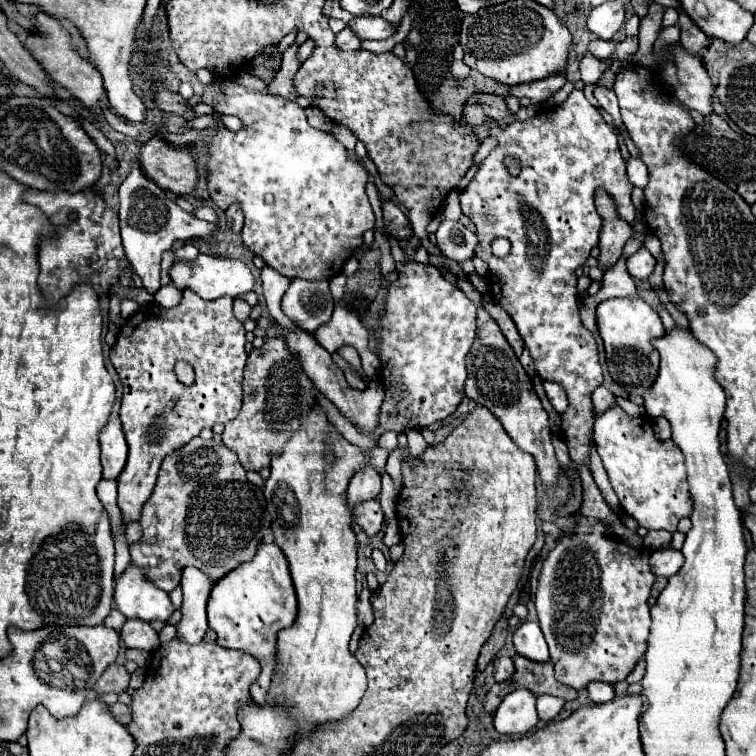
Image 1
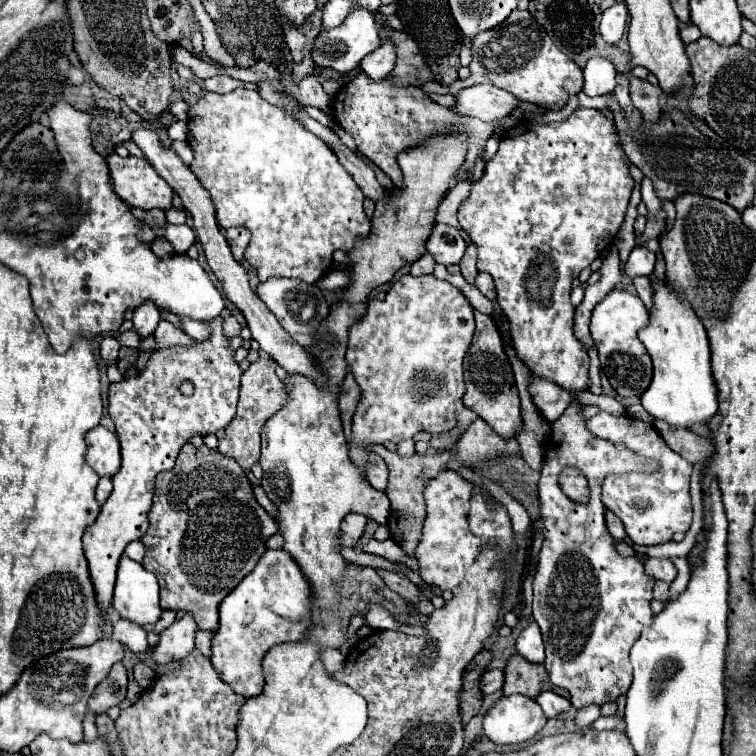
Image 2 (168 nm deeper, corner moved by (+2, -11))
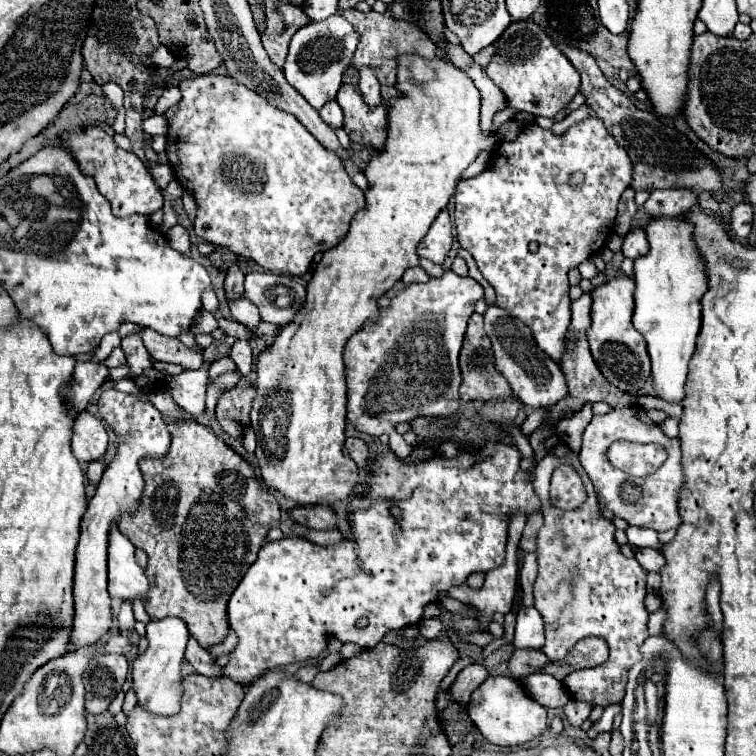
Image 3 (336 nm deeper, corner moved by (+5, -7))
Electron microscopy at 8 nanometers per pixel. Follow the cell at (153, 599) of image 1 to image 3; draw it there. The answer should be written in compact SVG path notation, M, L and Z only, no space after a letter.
M112 525L108 531L108 591L110 597L144 597L148 579L134 561L134 545Z

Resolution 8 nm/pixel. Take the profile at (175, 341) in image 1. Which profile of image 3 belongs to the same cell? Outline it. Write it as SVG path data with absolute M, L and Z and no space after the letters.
M104 391L98 399L102 419L116 431L120 445L114 461L104 471L94 497L88 501L88 509L80 525L80 541L74 563L74 607L76 617L72 621L72 641L68 651L96 645L112 625L110 595L106 587L106 553L108 553L108 527L118 521L120 511L134 511L138 507L144 479L138 469L142 457L162 457L170 447L170 433L160 411L134 395L120 391Z

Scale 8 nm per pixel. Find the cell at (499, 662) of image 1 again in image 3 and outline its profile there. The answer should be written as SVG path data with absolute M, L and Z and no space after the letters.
M472 663L472 665L464 667L460 671L460 675L456 677L454 685L448 689L448 693L452 695L452 701L454 703L460 703L460 705L466 705L470 701L472 691L478 689L484 683L486 677L488 677L486 667L482 667L478 663Z

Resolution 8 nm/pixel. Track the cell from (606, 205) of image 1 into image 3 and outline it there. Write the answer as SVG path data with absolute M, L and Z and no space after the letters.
M586 293L580 299L572 301L572 321L570 327L566 331L566 351L560 359L560 371L562 375L568 379L568 399L562 399L562 403L556 403L556 407L548 407L548 417L542 421L546 427L554 427L560 419L570 417L574 413L578 413L584 403L598 403L598 401L606 401L610 407L630 407L636 405L636 397L630 393L620 391L618 387L614 387L612 383L608 383L604 379L604 375L598 371L592 355L590 355L590 347L588 347L588 339L586 339L586 329L590 327L590 305L592 305L592 297Z

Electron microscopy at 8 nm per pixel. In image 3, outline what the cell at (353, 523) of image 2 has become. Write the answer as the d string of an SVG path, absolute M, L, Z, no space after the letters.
M316 505L316 507L292 507L290 517L294 523L318 529L318 531L328 531L328 529L336 529L336 515L330 507L326 505Z

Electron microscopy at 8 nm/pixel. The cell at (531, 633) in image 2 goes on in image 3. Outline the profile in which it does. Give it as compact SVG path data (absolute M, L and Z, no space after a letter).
M520 607L516 615L514 647L520 647L520 649L544 647L544 621L534 607Z

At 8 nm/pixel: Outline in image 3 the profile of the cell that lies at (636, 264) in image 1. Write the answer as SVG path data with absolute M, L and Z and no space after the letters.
M630 229L628 231L628 235L624 237L622 253L628 259L636 259L636 257L648 253L648 239L646 239L646 235L644 235L642 229Z

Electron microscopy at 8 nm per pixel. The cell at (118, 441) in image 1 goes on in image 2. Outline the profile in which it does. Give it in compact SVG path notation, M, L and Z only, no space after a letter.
M105 427L87 433L87 465L99 477L113 477L121 467L121 447L117 435Z

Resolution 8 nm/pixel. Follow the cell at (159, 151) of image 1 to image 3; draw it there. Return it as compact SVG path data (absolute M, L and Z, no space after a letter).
M92 125L92 127L82 129L80 133L64 131L56 143L66 147L72 153L72 157L76 159L80 171L96 181L98 191L110 201L112 213L116 217L130 217L130 215L148 217L154 211L162 209L162 201L164 201L162 191L154 183L154 179L146 173L146 167L142 165L142 161L134 153L116 147L112 137L106 135L100 127Z

